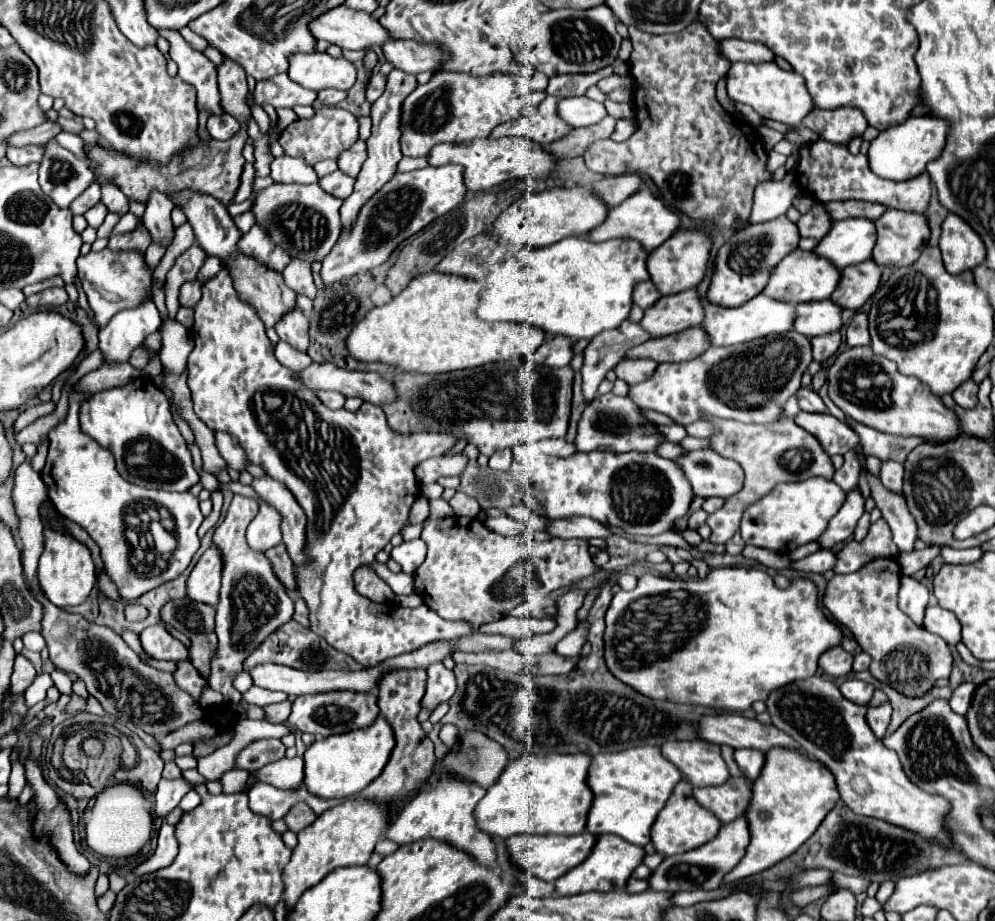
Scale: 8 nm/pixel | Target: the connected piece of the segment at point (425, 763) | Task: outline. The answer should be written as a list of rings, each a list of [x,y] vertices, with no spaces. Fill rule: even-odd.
[[[403,669],[399,673],[389,673],[389,677],[383,677],[381,687],[381,701],[379,709],[381,715],[387,717],[387,723],[391,725],[395,733],[395,749],[383,769],[383,773],[367,785],[367,789],[361,791],[367,799],[379,799],[379,801],[395,801],[397,805],[405,805],[413,795],[419,791],[419,785],[431,777],[431,765],[435,765],[433,755],[433,743],[418,721],[421,709],[421,700],[425,694],[427,673],[425,669]]]

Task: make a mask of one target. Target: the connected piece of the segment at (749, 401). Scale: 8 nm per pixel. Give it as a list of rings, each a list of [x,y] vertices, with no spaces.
[[[793,329],[779,335],[767,335],[743,345],[731,345],[731,349],[707,349],[707,353],[699,355],[693,361],[685,363],[661,363],[655,369],[655,375],[645,383],[633,385],[629,397],[643,409],[655,409],[667,417],[671,417],[679,425],[689,425],[697,421],[703,413],[733,419],[739,423],[765,423],[777,421],[779,413],[783,411],[785,401],[797,393],[801,387],[801,377],[807,371],[809,363],[813,361],[811,355],[811,339],[795,333]]]

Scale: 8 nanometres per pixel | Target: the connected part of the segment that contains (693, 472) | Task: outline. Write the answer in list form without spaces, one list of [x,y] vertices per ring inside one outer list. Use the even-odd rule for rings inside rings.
[[[713,449],[689,451],[677,461],[683,465],[687,477],[691,477],[691,485],[699,497],[731,497],[743,485],[741,467]]]

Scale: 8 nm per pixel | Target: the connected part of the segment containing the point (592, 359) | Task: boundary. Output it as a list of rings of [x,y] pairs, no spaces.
[[[625,319],[617,329],[609,329],[599,333],[589,341],[583,351],[583,395],[585,401],[593,401],[597,395],[599,383],[605,379],[607,371],[613,369],[623,357],[625,351],[651,339],[637,323]]]

